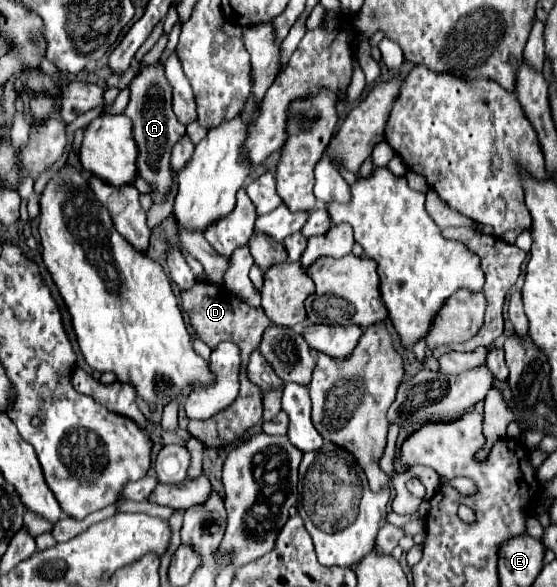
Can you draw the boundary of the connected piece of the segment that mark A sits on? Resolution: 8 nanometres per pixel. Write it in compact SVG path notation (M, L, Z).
M160 65L144 67L138 77L130 81L130 103L124 109L124 115L132 119L132 135L138 147L138 173L142 179L146 179L152 185L152 203L162 203L170 191L172 185L172 165L170 165L170 153L172 147L182 139L186 127L178 123L176 115L170 107L170 85L166 83L164 69Z

